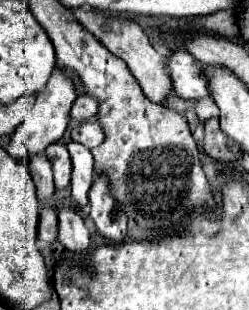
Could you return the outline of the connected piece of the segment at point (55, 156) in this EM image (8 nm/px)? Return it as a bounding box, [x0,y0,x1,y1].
[45,144,71,190]

